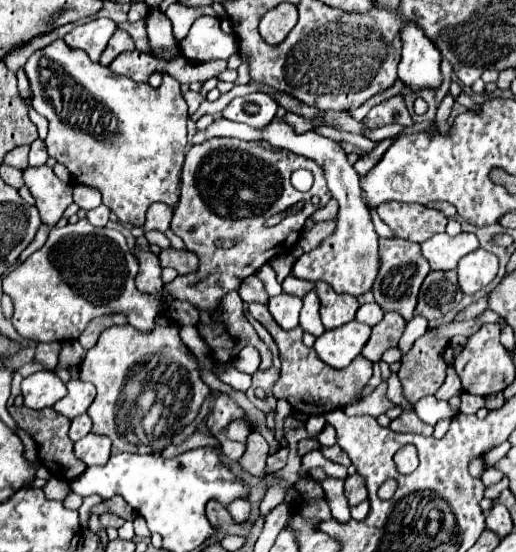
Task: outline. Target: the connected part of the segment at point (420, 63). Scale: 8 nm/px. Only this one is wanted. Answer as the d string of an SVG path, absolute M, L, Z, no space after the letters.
M408 23L402 29L402 61L398 65L398 79L412 91L438 89L442 85L440 71L440 53L438 49L416 29L414 23Z

